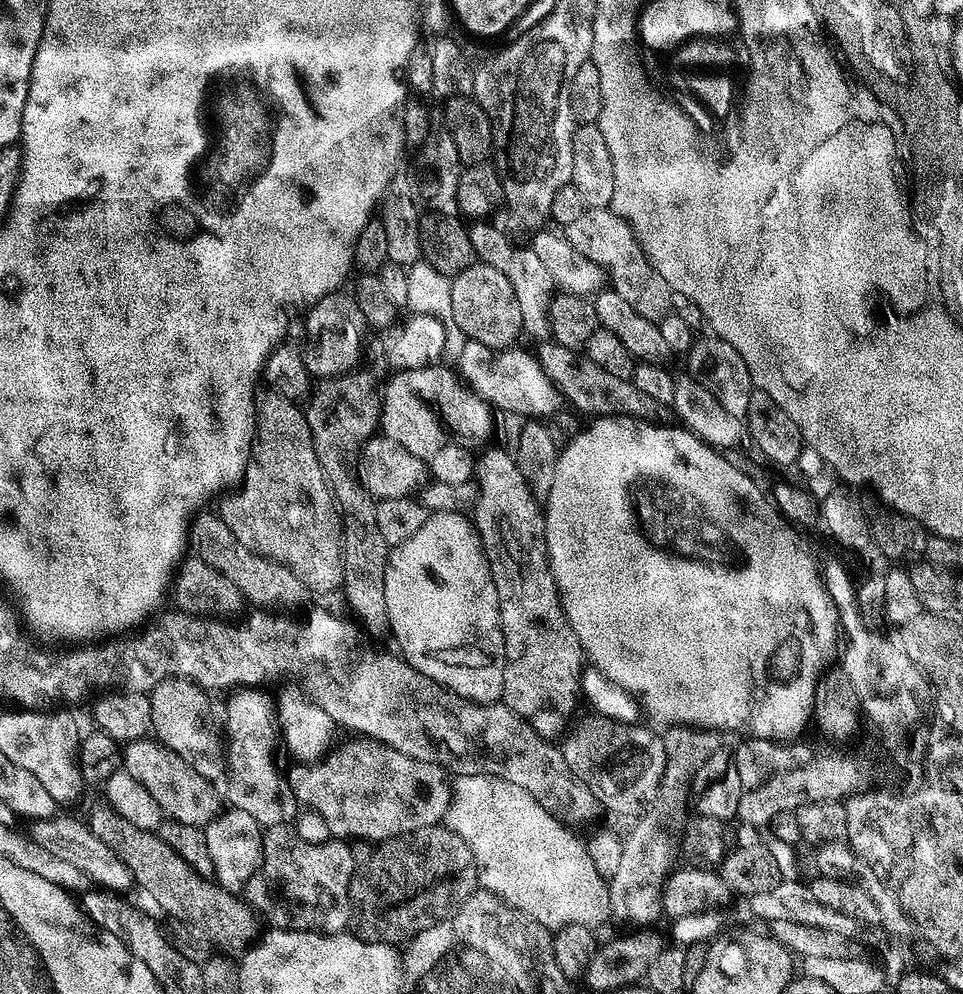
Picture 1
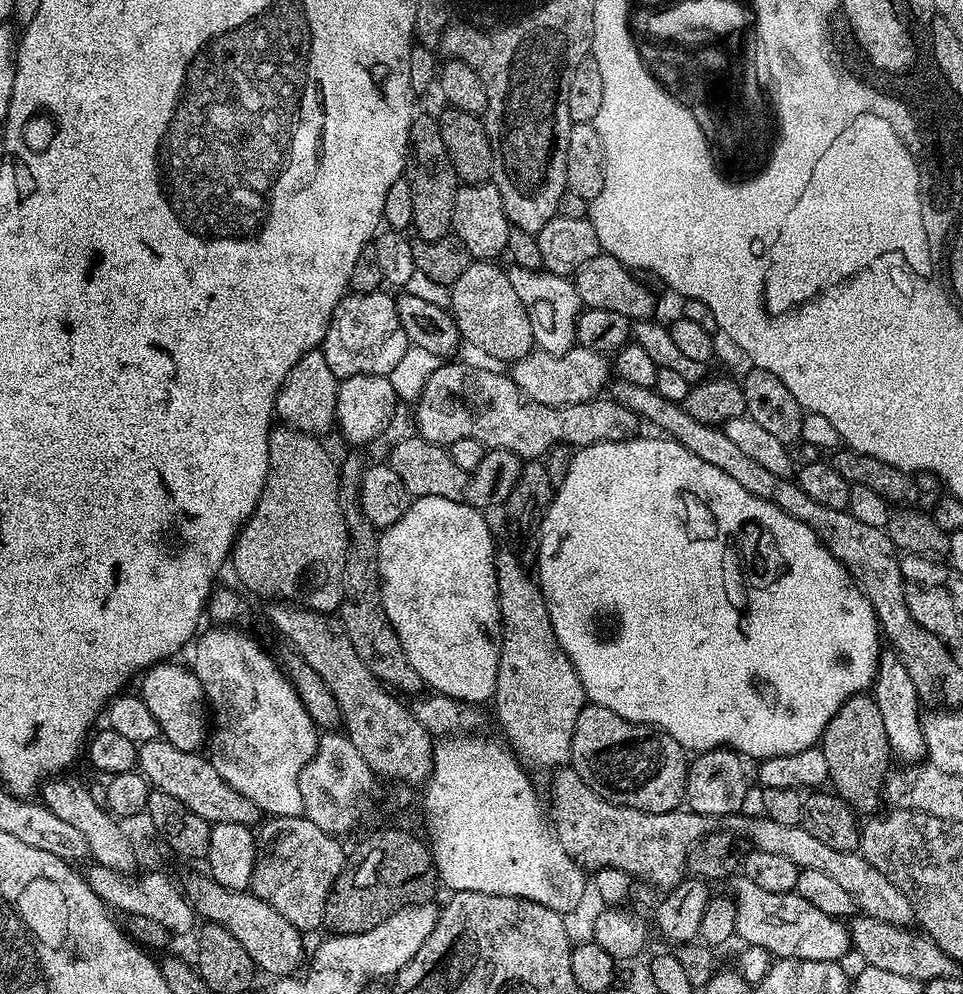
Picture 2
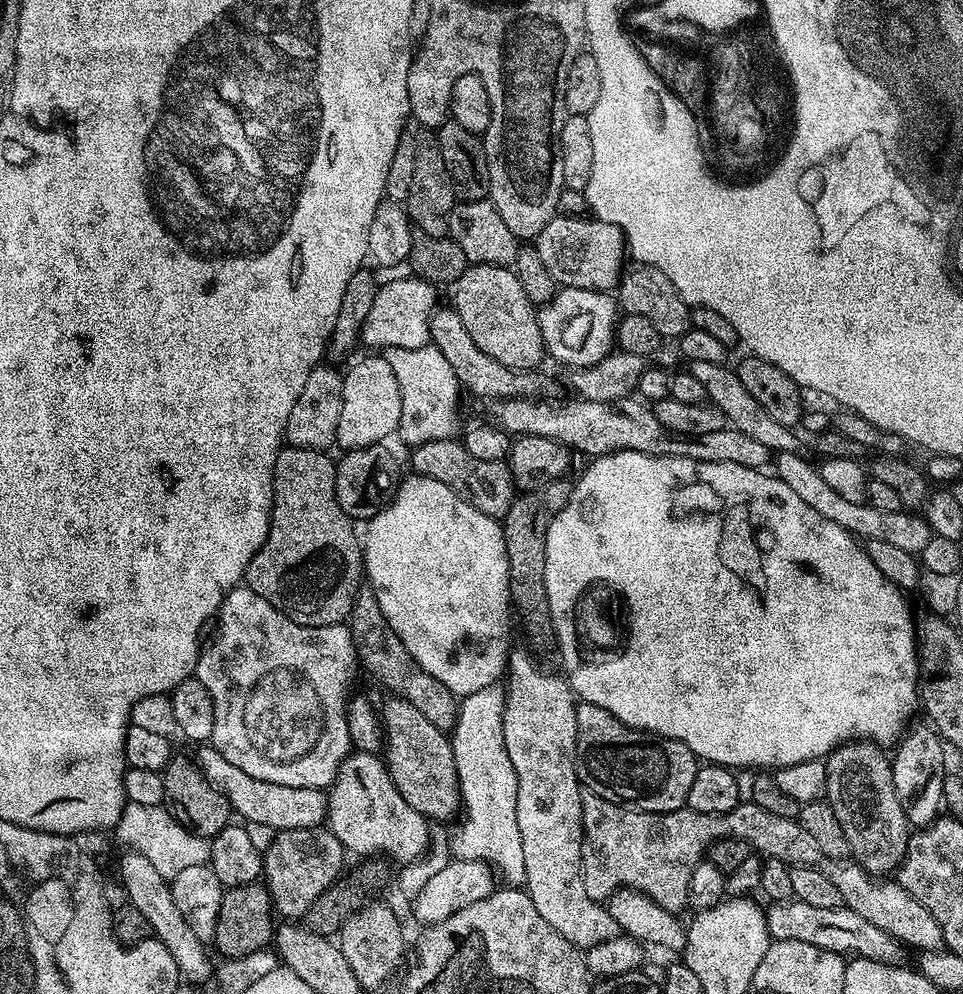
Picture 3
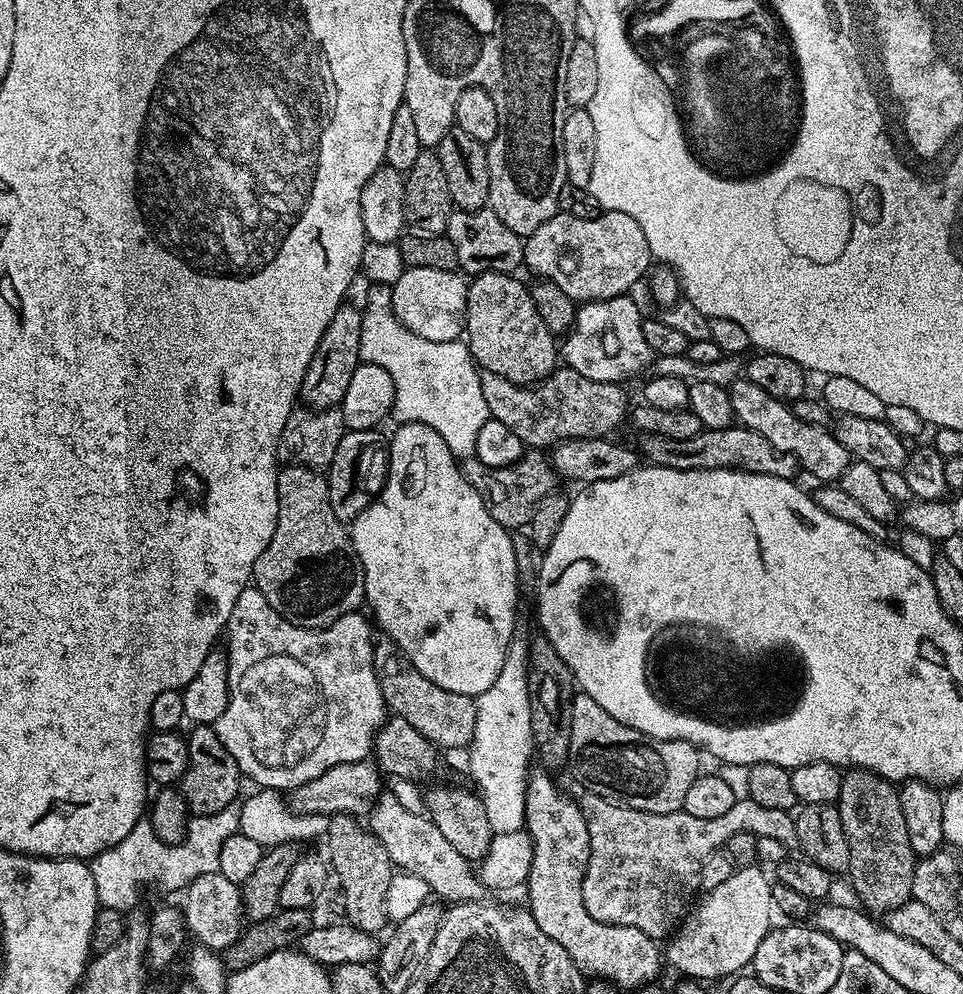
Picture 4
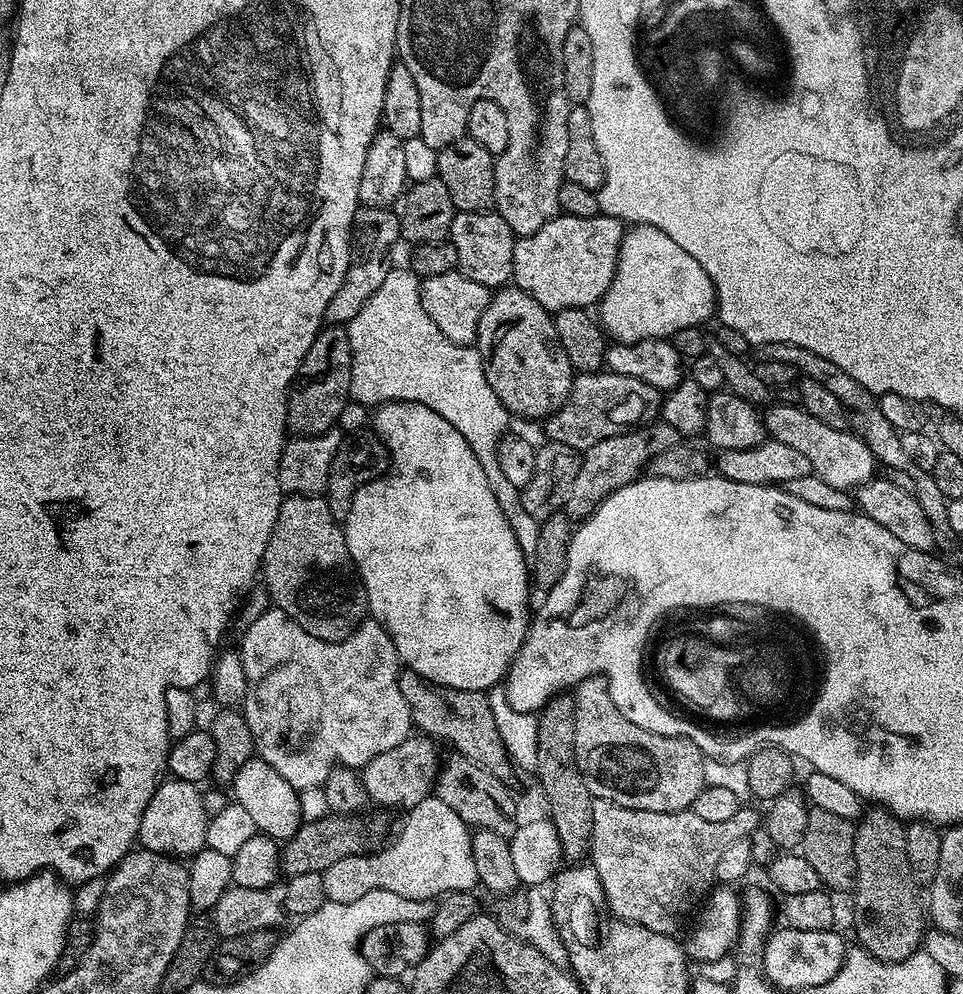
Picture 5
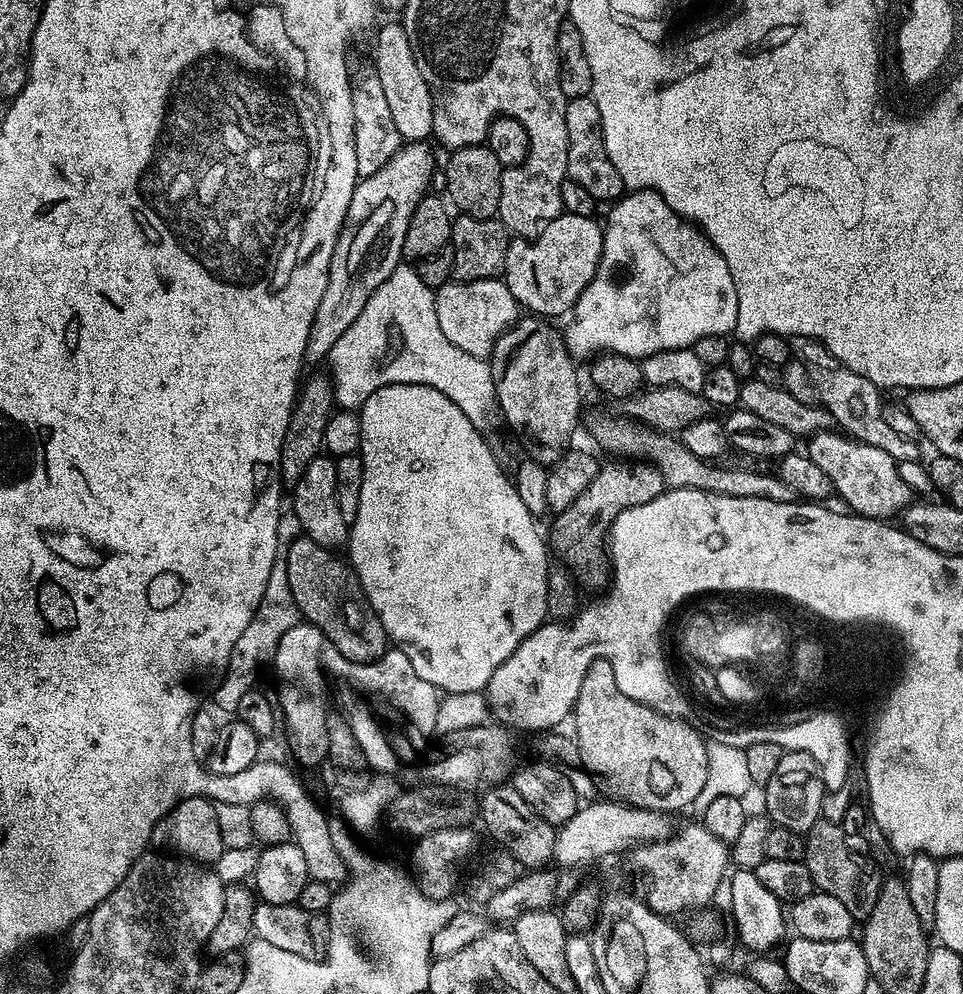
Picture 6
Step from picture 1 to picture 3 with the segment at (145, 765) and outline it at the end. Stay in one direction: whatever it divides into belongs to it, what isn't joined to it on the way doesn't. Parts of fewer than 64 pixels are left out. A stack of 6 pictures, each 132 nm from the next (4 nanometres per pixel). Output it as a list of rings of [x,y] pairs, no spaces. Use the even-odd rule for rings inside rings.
[[[204,746],[195,763],[210,783],[228,800],[228,805],[241,821],[249,825],[261,824],[276,832],[298,830],[299,828],[318,828],[325,823],[328,815],[328,798],[318,788],[295,788],[294,786],[274,785],[259,778],[252,778],[246,770],[238,770],[231,765],[213,746]]]

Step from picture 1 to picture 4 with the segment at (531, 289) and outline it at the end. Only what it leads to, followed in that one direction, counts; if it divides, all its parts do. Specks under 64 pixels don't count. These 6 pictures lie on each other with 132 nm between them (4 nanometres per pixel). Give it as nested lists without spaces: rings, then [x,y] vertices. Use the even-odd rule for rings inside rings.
[[[631,295],[589,300],[576,309],[576,319],[559,345],[563,363],[594,382],[620,384],[653,367],[654,353],[643,334],[640,308]]]

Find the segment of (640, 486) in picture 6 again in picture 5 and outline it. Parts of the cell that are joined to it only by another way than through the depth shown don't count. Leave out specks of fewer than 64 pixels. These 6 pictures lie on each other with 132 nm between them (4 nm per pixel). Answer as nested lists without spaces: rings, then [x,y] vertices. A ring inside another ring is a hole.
[[[648,422],[590,446],[583,453],[578,478],[574,478],[574,486],[570,486],[570,494],[566,498],[563,511],[567,512],[573,521],[583,521],[591,516],[592,511],[609,494],[641,479],[649,460],[662,454],[662,450],[670,450],[670,446],[681,443],[681,440],[681,434],[674,430],[674,426],[663,422]]]

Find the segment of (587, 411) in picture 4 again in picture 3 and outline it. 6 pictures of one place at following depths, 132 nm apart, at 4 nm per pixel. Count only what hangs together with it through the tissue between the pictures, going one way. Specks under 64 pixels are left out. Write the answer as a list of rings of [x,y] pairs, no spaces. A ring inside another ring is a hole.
[[[437,307],[432,313],[430,344],[431,347],[442,350],[442,355],[446,357],[446,362],[450,362],[450,367],[454,369],[454,374],[465,393],[493,396],[491,399],[496,402],[520,397],[540,398],[545,395],[544,387],[548,384],[546,377],[539,376],[539,371],[536,370],[507,368],[502,366],[502,362],[494,362],[494,358],[486,354],[486,350],[478,350],[478,342],[474,342],[474,338],[470,338],[470,333],[466,331],[466,326],[462,326],[462,318],[458,318],[455,307],[447,307]]]

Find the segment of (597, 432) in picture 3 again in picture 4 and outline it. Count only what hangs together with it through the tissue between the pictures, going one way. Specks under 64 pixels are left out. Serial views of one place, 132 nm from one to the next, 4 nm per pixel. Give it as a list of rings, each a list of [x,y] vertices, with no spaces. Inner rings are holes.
[[[733,424],[722,430],[704,429],[694,438],[685,440],[668,440],[664,436],[644,434],[639,437],[638,451],[649,465],[658,468],[686,470],[714,470],[726,468],[743,468],[744,471],[769,474],[771,477],[793,480],[801,473],[800,463],[793,455],[778,452],[777,448],[766,442],[757,431],[752,431],[740,424]]]

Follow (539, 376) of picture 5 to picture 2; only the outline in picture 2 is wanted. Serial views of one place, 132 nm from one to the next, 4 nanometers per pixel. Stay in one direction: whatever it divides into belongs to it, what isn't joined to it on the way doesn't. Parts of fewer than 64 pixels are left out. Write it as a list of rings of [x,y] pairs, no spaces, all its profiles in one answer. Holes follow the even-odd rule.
[[[472,260],[469,262],[466,270],[462,270],[459,278],[450,285],[450,292],[452,292],[450,311],[453,320],[456,321],[461,337],[467,343],[469,340],[474,347],[481,348],[486,355],[493,356],[496,360],[515,362],[524,356],[529,356],[534,351],[536,339],[534,338],[534,330],[530,330],[530,318],[522,306],[522,301],[518,298],[514,286],[510,286],[507,271],[503,267],[500,269],[498,265],[499,263],[486,260]]]

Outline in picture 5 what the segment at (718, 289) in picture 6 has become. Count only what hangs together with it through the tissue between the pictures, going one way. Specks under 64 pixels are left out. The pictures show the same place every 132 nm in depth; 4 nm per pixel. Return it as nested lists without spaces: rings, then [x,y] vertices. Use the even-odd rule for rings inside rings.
[[[638,224],[624,233],[616,274],[610,290],[598,305],[598,311],[599,323],[613,341],[633,344],[639,340],[663,340],[687,327],[704,326],[708,319],[713,319],[716,316],[716,288],[706,270],[702,270],[702,266],[698,266],[698,262],[690,258],[674,238],[670,238],[670,234],[662,234],[662,230],[649,224]]]

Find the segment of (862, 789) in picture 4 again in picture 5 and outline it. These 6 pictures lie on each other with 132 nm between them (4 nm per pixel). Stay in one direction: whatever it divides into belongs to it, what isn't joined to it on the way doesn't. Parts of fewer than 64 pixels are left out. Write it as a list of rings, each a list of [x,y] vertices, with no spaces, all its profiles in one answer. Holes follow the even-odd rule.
[[[886,808],[869,809],[854,824],[856,897],[852,900],[852,916],[856,919],[859,947],[885,964],[897,964],[911,958],[921,947],[926,931],[926,904],[923,899],[920,901],[921,885],[910,870],[910,858],[906,858],[905,821]]]

